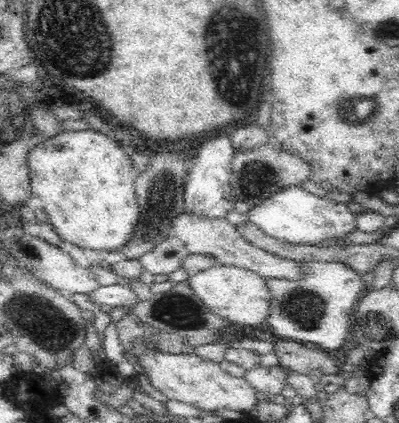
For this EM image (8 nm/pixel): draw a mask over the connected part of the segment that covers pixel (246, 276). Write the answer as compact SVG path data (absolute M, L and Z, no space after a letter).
M216 264L193 274L187 279L187 283L206 310L226 318L232 323L253 327L262 324L263 328L266 328L265 334L268 336L266 318L270 313L271 293L262 276L244 268Z

